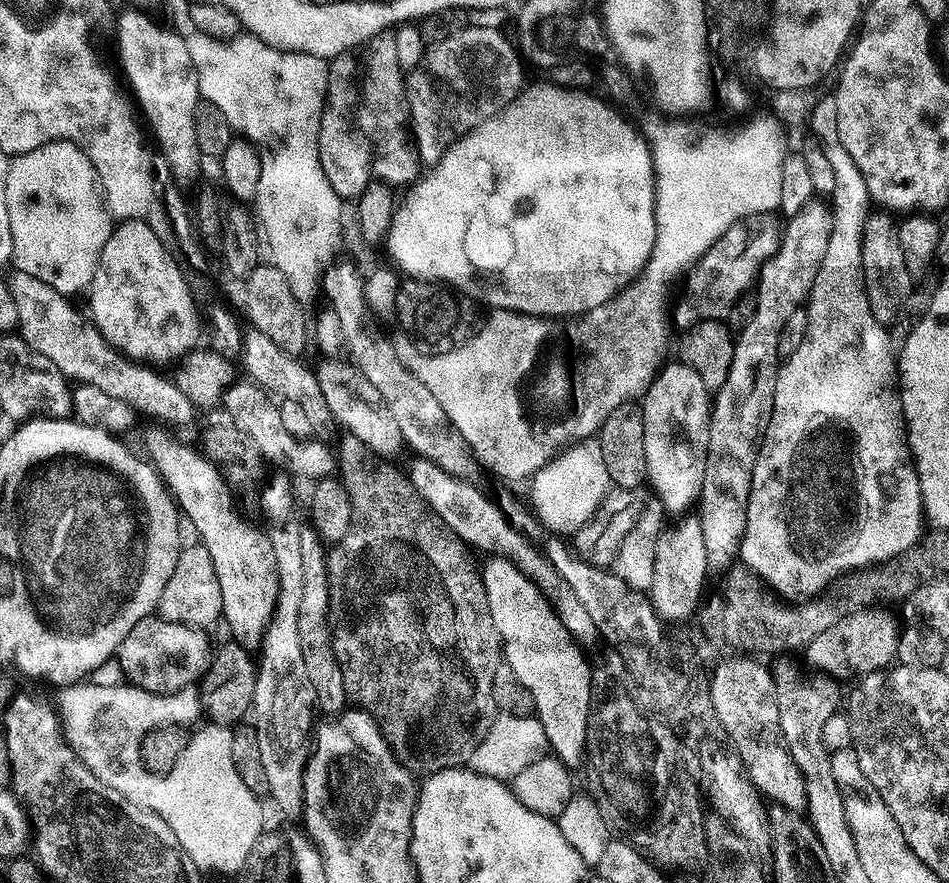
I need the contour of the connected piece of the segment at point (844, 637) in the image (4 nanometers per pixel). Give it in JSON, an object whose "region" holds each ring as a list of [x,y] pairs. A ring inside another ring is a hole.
{"region":[[[884,606],[859,607],[816,636],[806,647],[808,660],[816,667],[813,669],[823,670],[836,678],[848,676],[851,672],[853,677],[859,678],[869,672],[887,669],[901,647],[902,628],[896,625],[895,618],[886,609]]]}

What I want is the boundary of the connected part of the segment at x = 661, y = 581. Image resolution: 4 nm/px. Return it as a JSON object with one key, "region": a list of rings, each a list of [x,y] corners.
{"region":[[[688,514],[683,520],[684,525],[677,532],[672,526],[665,527],[658,538],[654,554],[654,582],[650,589],[650,599],[652,609],[664,622],[688,620],[694,612],[696,614],[700,595],[704,592],[704,579],[710,576],[699,515]]]}

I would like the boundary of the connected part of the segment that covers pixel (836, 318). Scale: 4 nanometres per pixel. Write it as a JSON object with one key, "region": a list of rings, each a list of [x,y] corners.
{"region":[[[828,248],[824,264],[818,270],[812,293],[806,301],[808,329],[806,338],[794,354],[781,363],[776,374],[776,385],[772,395],[772,406],[768,413],[768,424],[756,450],[756,461],[752,467],[752,481],[748,487],[748,502],[744,505],[744,537],[740,540],[739,559],[743,567],[763,580],[777,597],[788,602],[801,602],[819,597],[827,584],[835,585],[841,578],[857,569],[866,569],[882,564],[910,550],[922,537],[920,523],[925,523],[924,503],[914,461],[908,451],[908,437],[904,426],[904,411],[900,405],[898,387],[898,356],[888,337],[889,329],[876,321],[870,310],[870,302],[864,289],[862,252],[850,248]]]}

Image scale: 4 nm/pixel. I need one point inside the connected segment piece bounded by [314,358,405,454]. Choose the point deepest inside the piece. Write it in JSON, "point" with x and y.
{"point":[353,401]}

